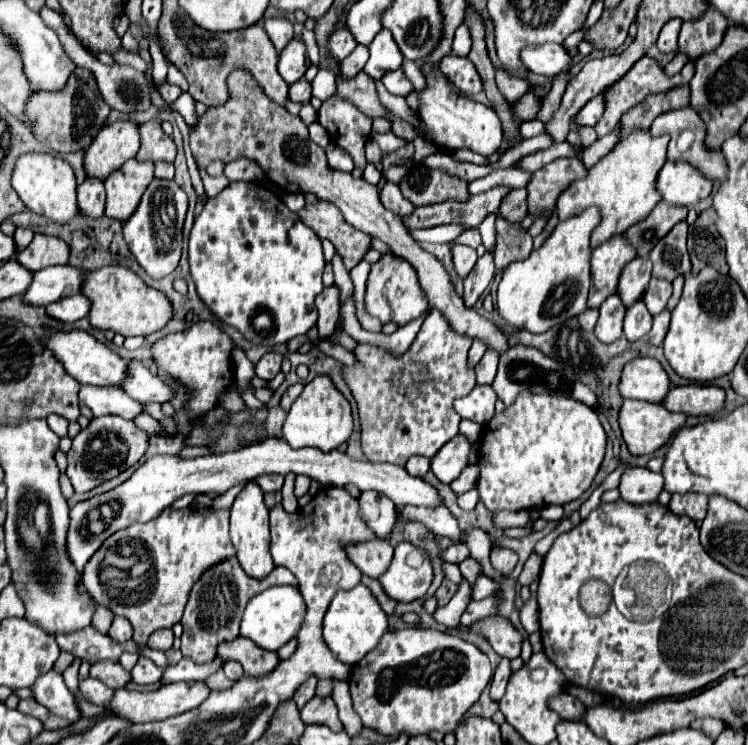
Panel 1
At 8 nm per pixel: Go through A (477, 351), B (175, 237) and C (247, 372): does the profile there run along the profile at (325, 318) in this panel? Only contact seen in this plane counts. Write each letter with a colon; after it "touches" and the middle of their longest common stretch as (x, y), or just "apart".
A: apart
B: apart
C: apart

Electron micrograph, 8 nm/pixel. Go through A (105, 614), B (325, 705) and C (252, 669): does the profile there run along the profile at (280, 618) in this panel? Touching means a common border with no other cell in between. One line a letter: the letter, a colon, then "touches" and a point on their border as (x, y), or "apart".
A: apart
B: apart
C: touches (256, 644)

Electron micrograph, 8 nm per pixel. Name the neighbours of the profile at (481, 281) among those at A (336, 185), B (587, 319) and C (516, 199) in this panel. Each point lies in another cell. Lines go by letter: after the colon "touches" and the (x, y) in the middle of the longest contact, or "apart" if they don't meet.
A: touches (465, 304)
B: apart
C: apart

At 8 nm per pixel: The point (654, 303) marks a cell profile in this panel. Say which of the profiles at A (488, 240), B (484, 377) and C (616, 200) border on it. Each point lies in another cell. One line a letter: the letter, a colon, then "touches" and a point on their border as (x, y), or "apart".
A: apart
B: apart
C: apart

